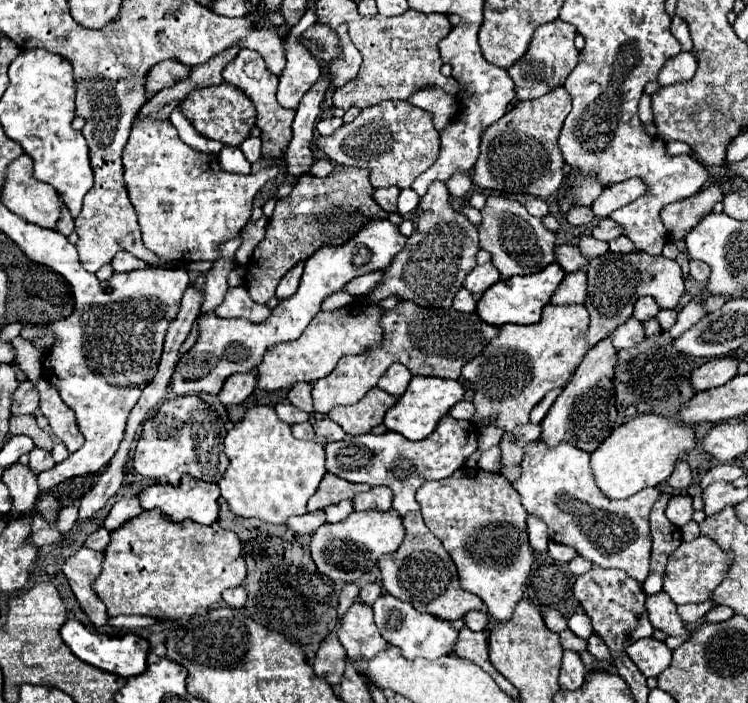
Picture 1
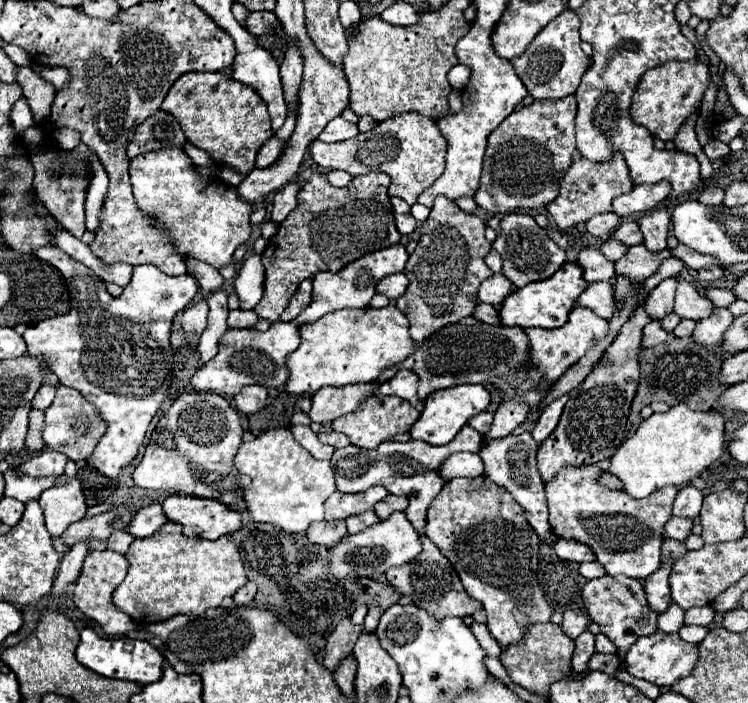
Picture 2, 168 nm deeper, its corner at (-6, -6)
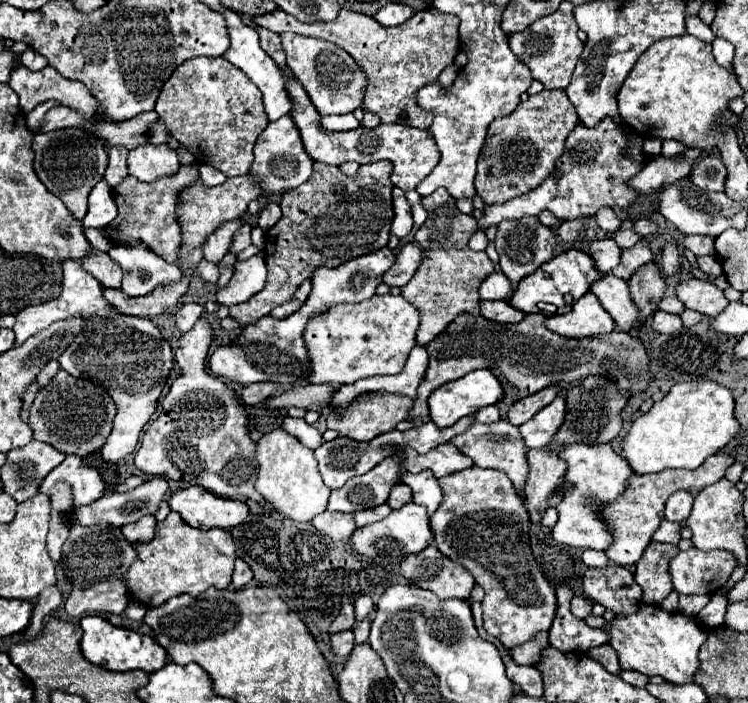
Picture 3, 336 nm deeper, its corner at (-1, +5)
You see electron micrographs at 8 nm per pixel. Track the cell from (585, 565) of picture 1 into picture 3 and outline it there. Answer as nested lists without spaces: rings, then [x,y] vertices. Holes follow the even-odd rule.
[[[593,549],[583,551],[581,559],[583,559],[583,563],[585,563],[587,567],[605,567],[605,565],[609,563],[605,551],[593,551]]]

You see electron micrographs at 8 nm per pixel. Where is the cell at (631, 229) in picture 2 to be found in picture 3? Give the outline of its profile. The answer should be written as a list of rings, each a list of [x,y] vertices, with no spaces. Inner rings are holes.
[[[635,219],[635,221],[633,221],[633,229],[635,229],[635,233],[639,233],[641,237],[649,237],[649,235],[653,235],[653,233],[657,231],[657,225],[651,223],[651,221],[647,221],[647,219]]]

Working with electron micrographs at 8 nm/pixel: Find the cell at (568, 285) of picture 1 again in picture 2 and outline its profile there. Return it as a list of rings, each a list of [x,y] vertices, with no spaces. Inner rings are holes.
[[[594,282],[594,284],[588,284],[588,288],[580,294],[578,306],[592,308],[600,318],[610,320],[618,312],[612,282]]]

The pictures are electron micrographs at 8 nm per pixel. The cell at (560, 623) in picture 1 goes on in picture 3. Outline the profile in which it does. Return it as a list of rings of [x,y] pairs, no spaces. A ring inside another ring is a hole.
[[[575,595],[575,597],[571,599],[571,613],[573,613],[577,619],[585,619],[585,617],[591,613],[591,603],[589,603],[589,599]]]

